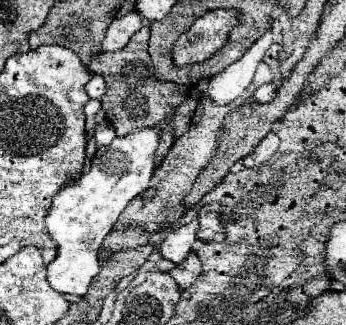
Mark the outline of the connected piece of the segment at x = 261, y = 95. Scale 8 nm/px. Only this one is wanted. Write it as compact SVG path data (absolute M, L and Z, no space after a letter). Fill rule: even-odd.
M263 85L263 87L259 87L259 89L255 89L253 91L253 99L257 101L257 103L269 103L273 97L275 97L275 85Z

